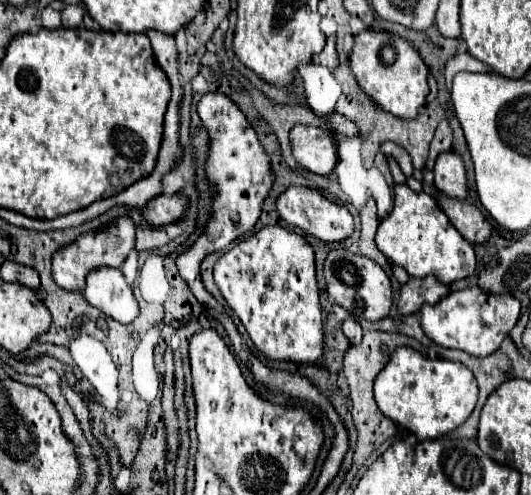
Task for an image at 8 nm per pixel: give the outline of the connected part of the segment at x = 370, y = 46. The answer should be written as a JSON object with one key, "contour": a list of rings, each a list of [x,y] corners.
{"contour":[[[366,29],[358,33],[354,37],[354,49],[350,53],[350,69],[360,89],[372,97],[372,101],[376,101],[384,111],[402,119],[414,119],[430,93],[428,67],[422,61],[420,53],[408,39],[390,31]]]}

